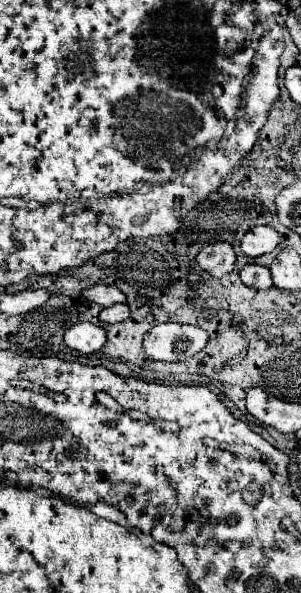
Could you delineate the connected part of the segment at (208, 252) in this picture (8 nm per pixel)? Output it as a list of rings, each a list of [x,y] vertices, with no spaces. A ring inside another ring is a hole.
[[[218,241],[218,243],[210,243],[206,245],[198,255],[196,255],[198,265],[210,273],[212,277],[224,277],[228,273],[234,271],[234,263],[236,263],[236,253],[232,249],[230,243],[226,241]]]

